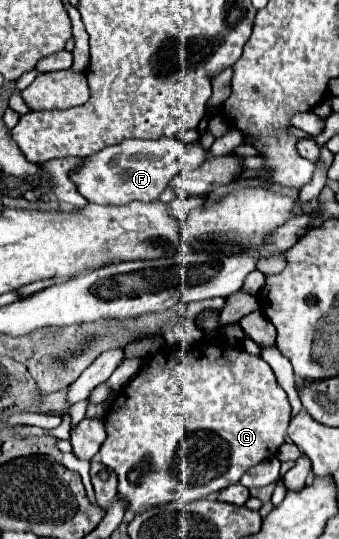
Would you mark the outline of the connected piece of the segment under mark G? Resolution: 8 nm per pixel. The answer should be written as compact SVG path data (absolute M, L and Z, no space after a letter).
M189 346L181 350L155 354L149 362L145 362L137 378L133 378L123 388L123 394L117 394L117 398L111 402L107 412L107 440L99 450L99 458L105 466L117 472L119 476L117 498L127 500L127 510L139 512L143 506L159 506L165 502L193 502L193 500L207 498L213 492L219 492L219 488L227 488L229 484L239 482L239 478L247 468L259 464L261 460L277 456L279 446L285 442L289 420L291 420L291 404L287 400L287 394L279 386L271 366L261 356L249 354L243 348L235 348L235 346Z

